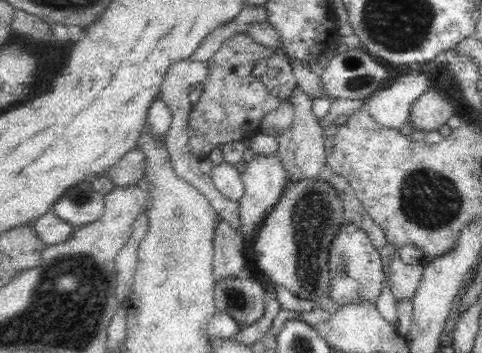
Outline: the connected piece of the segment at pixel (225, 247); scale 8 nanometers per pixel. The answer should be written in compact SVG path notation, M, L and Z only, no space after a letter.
M220 215L217 218L213 238L214 275L217 279L225 276L235 277L244 269L245 264L240 239L231 225L221 219Z

